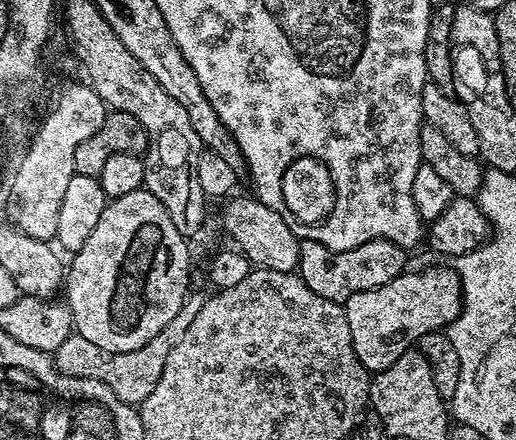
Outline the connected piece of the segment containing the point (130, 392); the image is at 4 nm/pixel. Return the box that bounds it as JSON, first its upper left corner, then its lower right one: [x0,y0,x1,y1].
[53,318,189,406]

